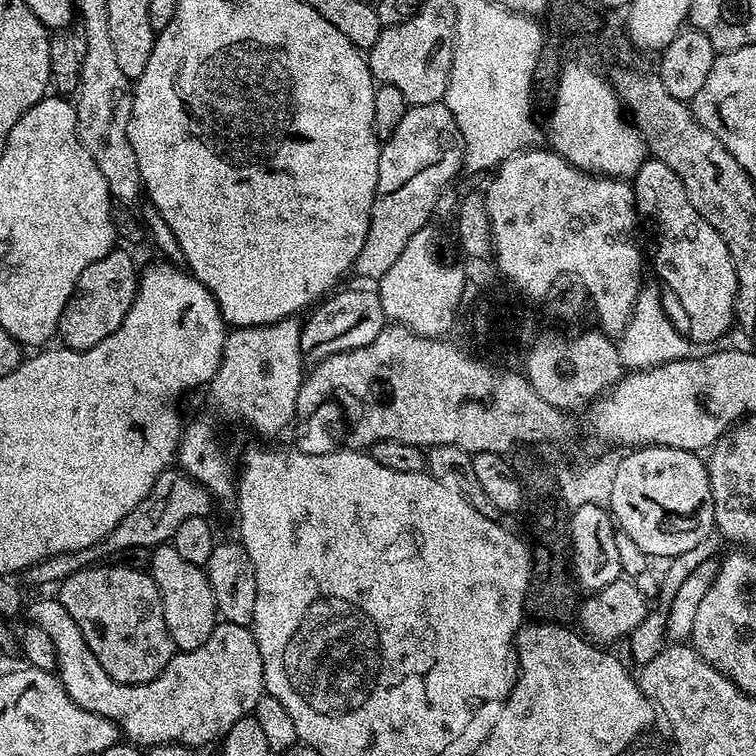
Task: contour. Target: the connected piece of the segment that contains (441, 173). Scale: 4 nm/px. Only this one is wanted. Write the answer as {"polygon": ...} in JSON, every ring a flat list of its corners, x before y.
{"polygon":[[414,104,398,122,398,130,383,141,378,158,378,186,374,194,374,206,370,210,370,230,366,242,362,246,362,254,358,254,354,265,355,275,369,276,372,282,379,282,394,266,394,262,402,254,406,242,418,234,429,223,432,211,444,192,444,187,460,172,460,167,466,164,466,149,464,139,450,114,448,107,438,104]]}

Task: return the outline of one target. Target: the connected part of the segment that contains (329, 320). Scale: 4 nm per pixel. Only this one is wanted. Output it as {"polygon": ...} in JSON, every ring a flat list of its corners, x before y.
{"polygon":[[344,288,333,291,311,309,312,317,303,321,300,330,300,350,312,362,325,360,339,352,349,352,362,346,370,346,386,327,379,291,368,288]]}

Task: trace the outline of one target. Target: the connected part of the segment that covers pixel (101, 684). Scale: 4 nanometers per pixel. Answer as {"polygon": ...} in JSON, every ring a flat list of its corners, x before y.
{"polygon":[[58,598,52,600,36,600,27,605,26,616,33,625,42,630,54,642,56,655,56,672,62,686,82,710,90,710,94,714,102,714,102,718,110,718,116,727,131,743,137,746,155,746,157,744,212,744,223,741,224,735,238,722,238,718,251,716,256,711,258,698,265,695,264,667,262,654,258,650,258,642,254,638,251,627,243,628,237,624,217,623,216,629,206,638,202,646,192,652,177,651,172,661,158,675,145,684,123,684,114,682,106,670,102,670,102,662,94,658,94,650,86,646,86,638,82,638,82,630,78,630,78,622,66,606]]}

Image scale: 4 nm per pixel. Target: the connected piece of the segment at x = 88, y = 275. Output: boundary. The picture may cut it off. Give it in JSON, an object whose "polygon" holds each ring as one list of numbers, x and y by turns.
{"polygon":[[113,250,107,252,102,258,90,262,86,270,76,283,76,292,70,298,70,302,64,308,60,319,58,336,63,347,74,348,81,352,90,346,98,346,102,338,114,334,118,326,122,326,122,318,130,310,130,306,136,297,136,285,138,283,138,267,132,261,131,251]]}

